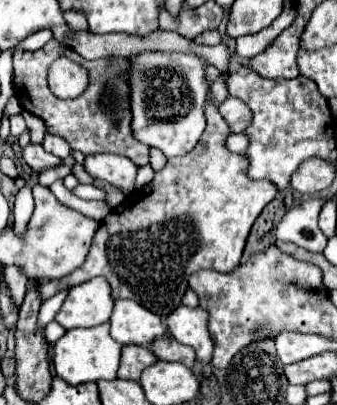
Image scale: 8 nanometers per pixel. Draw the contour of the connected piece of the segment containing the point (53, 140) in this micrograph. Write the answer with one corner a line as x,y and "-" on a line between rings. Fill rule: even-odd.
45,135
45,139
43,139
43,149
45,149
47,153
53,153
53,155
61,157
61,159
69,157
69,153
71,153
69,143
67,143
63,137
57,137
57,135

